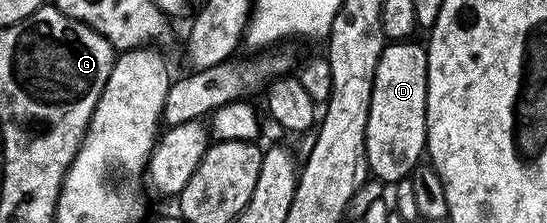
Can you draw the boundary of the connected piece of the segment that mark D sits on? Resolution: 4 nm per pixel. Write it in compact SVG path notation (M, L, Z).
M396 40L385 45L380 53L374 92L370 96L366 156L371 177L385 184L395 184L409 177L425 157L427 140L428 52L416 40Z

